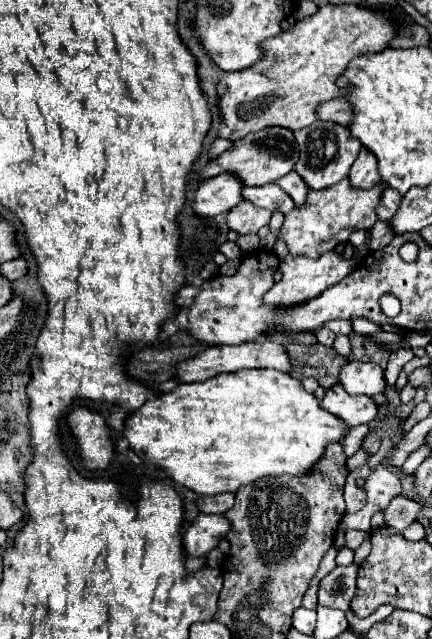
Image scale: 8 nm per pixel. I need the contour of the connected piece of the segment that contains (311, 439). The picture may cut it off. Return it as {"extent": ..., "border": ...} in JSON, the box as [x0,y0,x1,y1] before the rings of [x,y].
{"extent":[123,370,351,494],"border":[[[253,370],[253,372],[231,372],[231,374],[219,374],[207,382],[193,382],[193,384],[179,384],[173,392],[167,394],[159,394],[155,400],[147,400],[147,404],[143,404],[137,412],[133,412],[127,420],[125,420],[125,430],[123,436],[129,440],[129,446],[135,450],[135,454],[141,458],[141,462],[145,464],[153,464],[157,468],[163,468],[167,476],[171,476],[171,480],[195,490],[197,494],[223,494],[223,492],[237,492],[241,486],[253,484],[259,478],[265,476],[307,476],[315,470],[317,462],[323,458],[325,448],[333,442],[343,442],[345,436],[349,434],[351,426],[345,420],[339,420],[337,416],[333,416],[331,412],[327,412],[321,406],[321,398],[317,398],[315,394],[307,392],[301,384],[301,380],[293,378],[287,372],[279,372],[279,370]]]}

